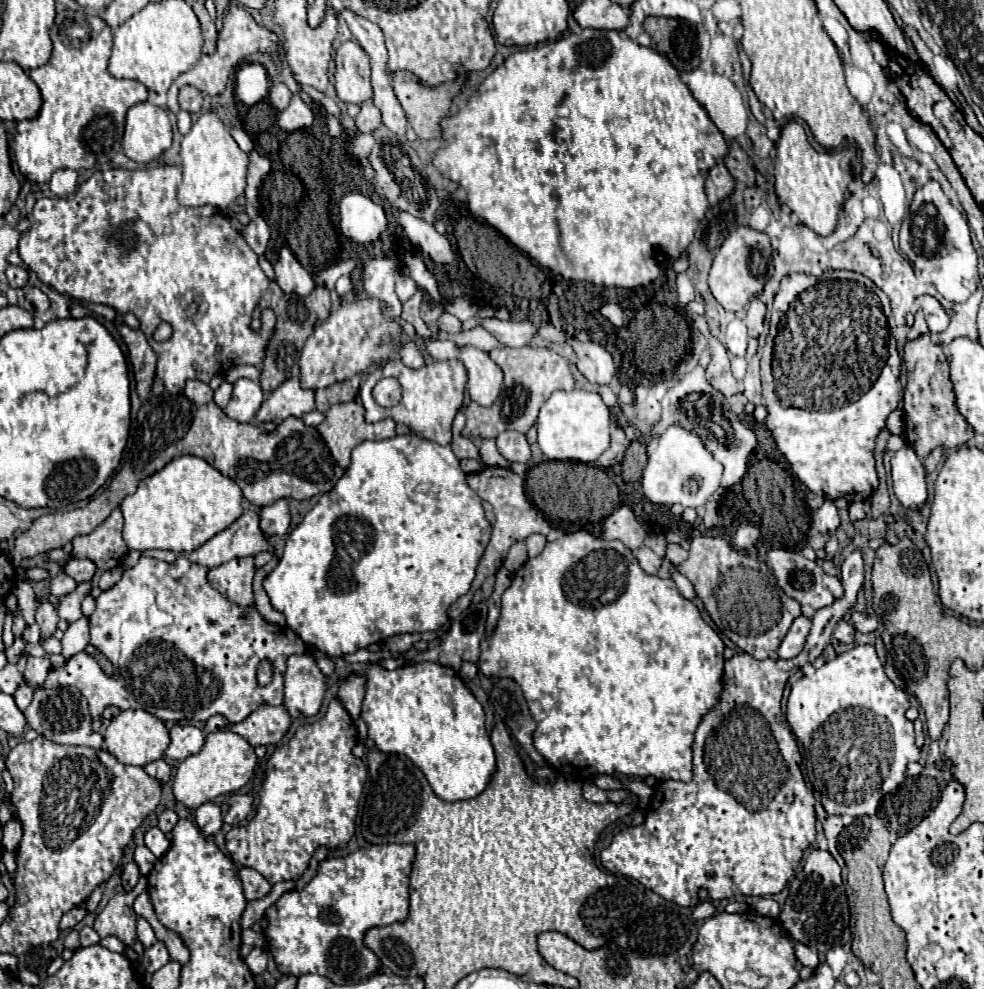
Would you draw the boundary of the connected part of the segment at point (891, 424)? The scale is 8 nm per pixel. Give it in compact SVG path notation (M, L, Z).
M894 409L888 419L886 419L886 429L890 433L902 433L904 431L904 419L902 419L902 409Z

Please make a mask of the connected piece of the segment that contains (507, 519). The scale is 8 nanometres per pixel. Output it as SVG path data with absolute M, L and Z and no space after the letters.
M484 467L482 471L470 473L466 481L468 481L468 485L476 491L476 495L478 495L480 499L486 499L486 501L494 507L496 519L494 519L494 525L492 525L490 543L486 545L486 551L484 551L484 555L482 555L482 559L480 559L480 565L476 567L476 577L474 577L472 589L468 591L468 595L460 597L456 603L452 603L452 605L448 607L448 617L450 617L450 619L456 619L456 617L470 605L474 591L484 583L486 577L494 575L494 573L502 567L502 563L504 563L504 559L506 559L506 555L508 555L508 549L510 549L516 541L524 541L524 539L526 539L528 535L532 535L532 533L548 535L548 531L550 531L550 523L548 523L548 521L544 519L544 515L526 499L526 495L524 495L524 479L522 479L520 475L516 475L516 473L512 473L510 469Z

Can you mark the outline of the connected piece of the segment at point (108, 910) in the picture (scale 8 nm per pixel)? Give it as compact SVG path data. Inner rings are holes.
M141 875L136 887L130 892L121 892L114 895L108 905L98 913L94 921L94 929L100 937L114 935L118 937L124 945L132 947L136 941L136 919L138 915L132 909L132 903L136 895L147 890L147 879Z

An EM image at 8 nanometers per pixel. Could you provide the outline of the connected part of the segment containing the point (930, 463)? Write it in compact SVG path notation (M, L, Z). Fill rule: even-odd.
M938 447L938 449L934 449L934 451L924 459L924 467L926 467L928 473L932 473L932 471L938 467L938 463L942 461L942 455L944 455L944 449Z

